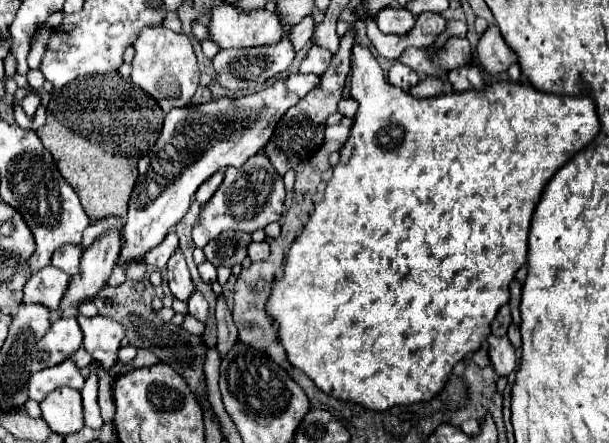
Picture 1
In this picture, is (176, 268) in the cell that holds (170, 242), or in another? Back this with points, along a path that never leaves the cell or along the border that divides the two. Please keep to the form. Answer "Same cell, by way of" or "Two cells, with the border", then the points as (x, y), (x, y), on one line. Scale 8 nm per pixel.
Two cells, with the border (164, 272), (166, 270), (169, 257), (171, 257), (172, 255), (172, 252), (175, 252), (176, 248), (180, 248)

